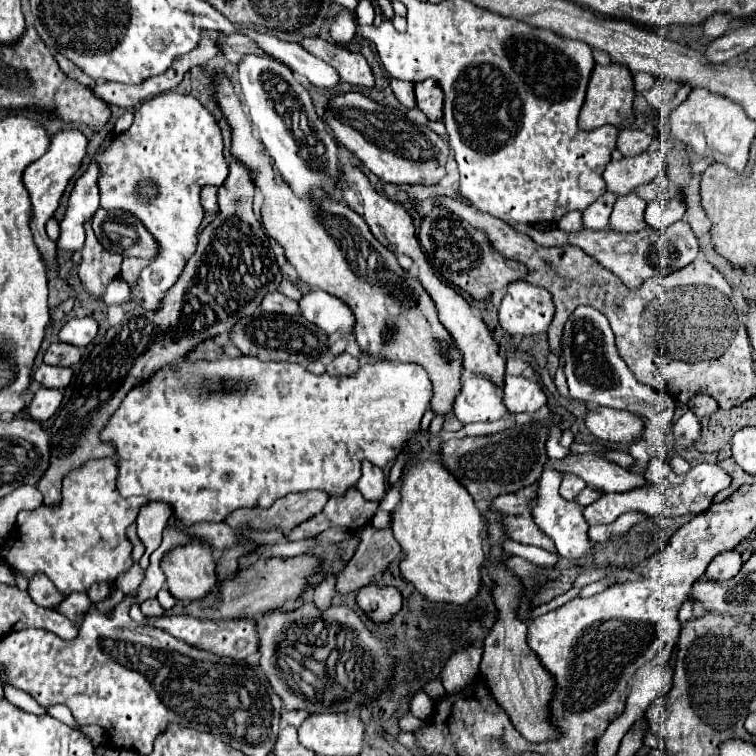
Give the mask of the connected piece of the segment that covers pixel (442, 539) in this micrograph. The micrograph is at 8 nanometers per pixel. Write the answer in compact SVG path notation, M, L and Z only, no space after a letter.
M435 453L429 461L413 467L403 481L401 503L393 511L393 535L403 549L403 561L399 563L401 575L415 585L415 589L433 603L453 603L467 605L481 591L481 565L485 563L485 543L483 543L485 521L477 509L473 497L463 489L443 465L439 465L439 455Z

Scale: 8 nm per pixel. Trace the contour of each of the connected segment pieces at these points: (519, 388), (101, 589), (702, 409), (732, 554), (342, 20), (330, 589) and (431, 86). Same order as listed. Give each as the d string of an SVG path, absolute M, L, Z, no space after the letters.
M505 377L503 385L503 403L509 413L533 413L541 409L547 403L545 393L535 381L529 381L525 377Z
M99 583L99 585L93 585L93 587L87 591L87 595L89 595L93 601L101 601L101 599L105 599L111 591L113 591L113 585Z
M697 395L697 397L693 397L687 405L689 405L689 409L691 409L695 415L699 415L699 417L711 415L711 413L715 413L715 411L719 409L717 401L711 399L711 397L707 397L707 395Z
M735 549L725 551L709 563L709 567L705 571L705 579L709 579L709 581L727 581L727 579L731 579L739 573L741 565L743 565L743 561L741 561L739 551L735 551Z
M341 11L337 21L331 25L331 37L337 41L349 41L355 33L355 23L347 11Z
M329 573L325 579L327 579L327 581L323 581L323 585L319 585L319 587L315 587L315 589L313 589L313 595L311 595L313 603L315 603L315 605L317 605L321 611L323 611L323 609L327 609L327 607L331 605L333 597L337 595L337 591L335 591L337 575Z
M435 79L415 83L417 107L427 115L429 121L441 121L443 117L443 91Z

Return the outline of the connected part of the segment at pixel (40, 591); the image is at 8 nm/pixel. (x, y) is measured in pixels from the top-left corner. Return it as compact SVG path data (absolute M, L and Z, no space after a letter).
M43 575L33 577L33 579L29 581L29 595L31 595L31 599L33 599L37 605L41 605L41 607L51 607L51 609L63 601L61 593L59 593L59 591L51 585L51 581L47 581L47 577L43 577Z

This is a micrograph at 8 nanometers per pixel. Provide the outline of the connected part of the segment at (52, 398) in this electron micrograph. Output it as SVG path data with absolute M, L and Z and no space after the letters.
M41 387L35 395L33 395L33 401L29 405L29 415L35 419L35 421L47 421L61 405L61 399L63 395L55 389L47 389L47 387Z

